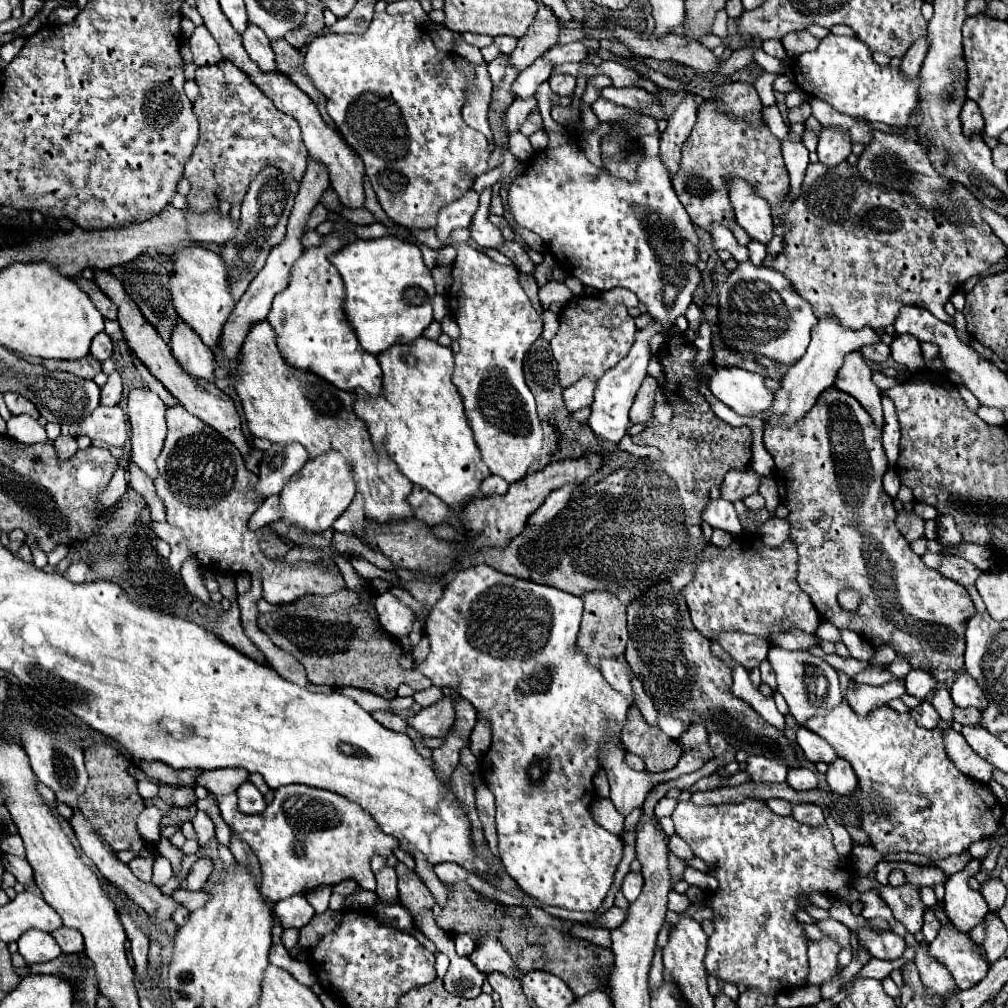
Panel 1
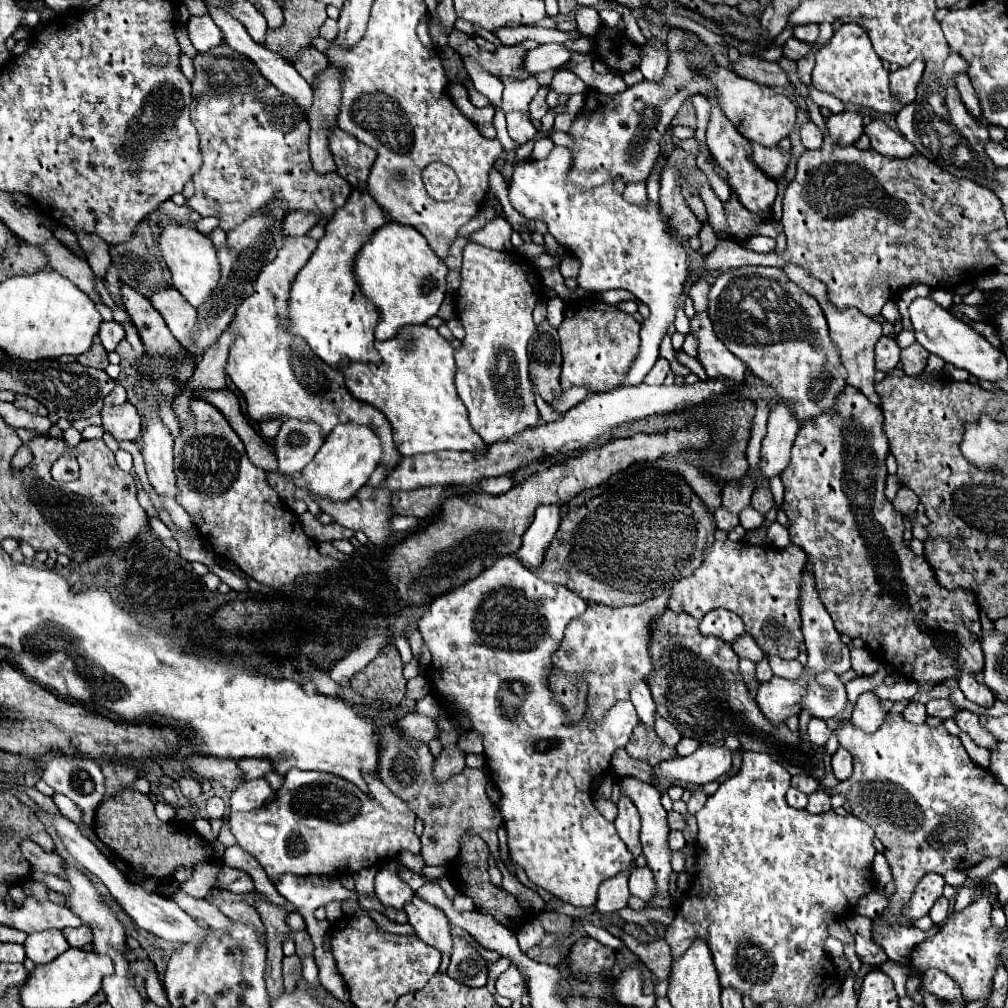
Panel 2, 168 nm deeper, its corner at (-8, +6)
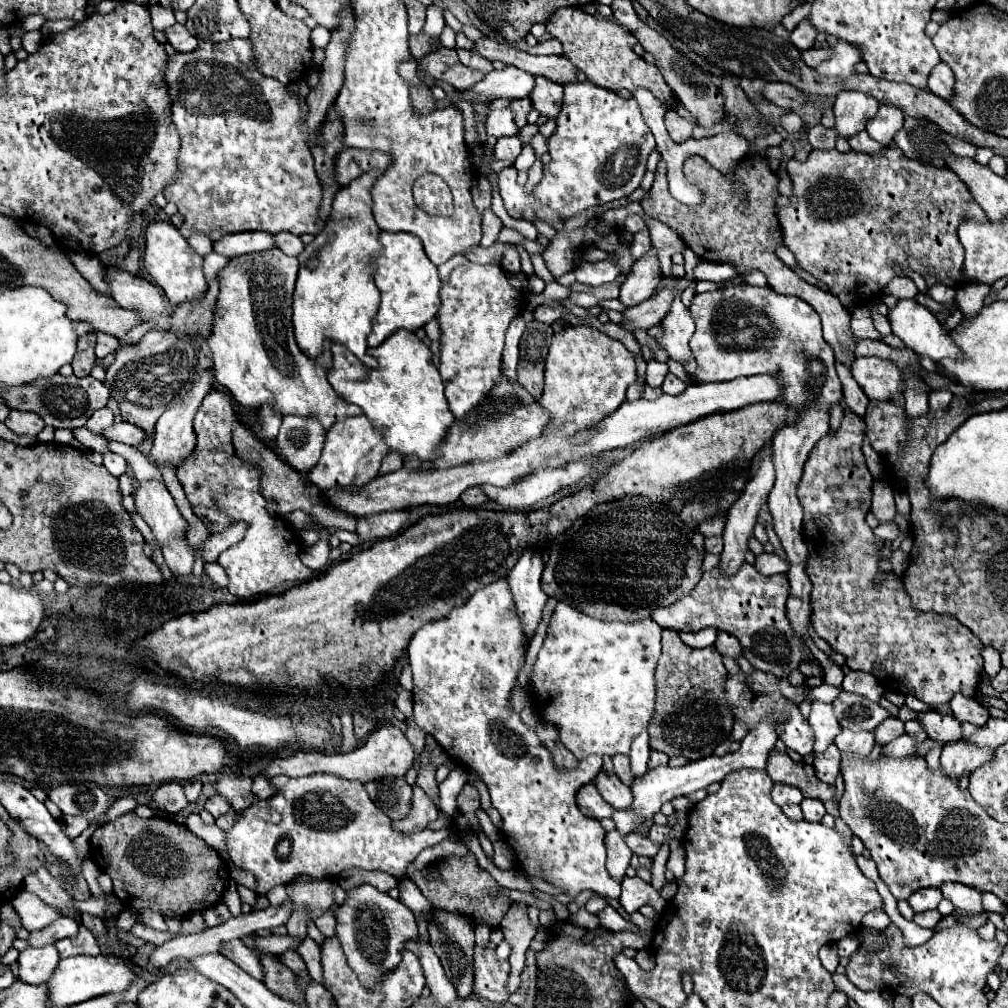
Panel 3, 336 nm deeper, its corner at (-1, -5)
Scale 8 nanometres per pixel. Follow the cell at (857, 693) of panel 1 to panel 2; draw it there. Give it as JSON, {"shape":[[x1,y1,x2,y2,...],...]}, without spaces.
{"shape":[[865,692,857,700,857,706,851,714,851,722,863,732,875,732,885,722,885,716,887,712,881,708,877,696,873,692]]}

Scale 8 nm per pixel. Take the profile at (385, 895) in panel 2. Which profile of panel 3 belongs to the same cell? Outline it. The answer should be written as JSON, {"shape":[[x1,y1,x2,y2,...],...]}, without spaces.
{"shape":[[360,885,348,891,346,903,340,907,336,917,336,935,342,943,350,967,362,979,366,989,374,989,380,975,392,971,400,963,400,951,406,939,416,935,416,919,412,911,402,903,392,899,388,893,378,891,372,885]]}

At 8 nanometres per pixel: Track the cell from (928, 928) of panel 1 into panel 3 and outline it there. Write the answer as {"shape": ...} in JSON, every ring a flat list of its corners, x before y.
{"shape":[[936,909,914,915,914,923,920,925,920,927,926,927,926,929,934,929,940,923,940,919,942,919,942,915]]}

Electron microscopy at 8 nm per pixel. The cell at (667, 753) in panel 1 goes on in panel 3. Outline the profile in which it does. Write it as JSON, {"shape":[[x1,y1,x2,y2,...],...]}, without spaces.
{"shape":[[614,755,612,761,614,761,614,771,616,771,616,775,622,779,622,783,630,785,632,779,634,779,632,773,630,773,630,757,628,757,628,755]]}

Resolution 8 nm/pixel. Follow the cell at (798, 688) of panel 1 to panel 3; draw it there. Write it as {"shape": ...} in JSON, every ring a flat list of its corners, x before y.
{"shape":[[812,701,812,711,810,711,810,717,808,717,808,723,812,725,812,729,816,733,814,751,816,753,826,751,826,747,834,741,834,737,840,731,840,723,834,715,834,705]]}

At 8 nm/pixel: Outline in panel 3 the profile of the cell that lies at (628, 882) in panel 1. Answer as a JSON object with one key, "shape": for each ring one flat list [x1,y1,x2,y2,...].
{"shape":[[624,877,622,879,622,895,620,905,626,913,638,911,642,905,652,905,658,913,664,911,666,901,660,897,660,893,640,877]]}

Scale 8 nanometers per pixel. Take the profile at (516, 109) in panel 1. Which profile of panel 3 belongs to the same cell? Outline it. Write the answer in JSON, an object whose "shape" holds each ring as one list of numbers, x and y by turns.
{"shape":[[500,137,494,147,496,159,508,159,508,161,514,161,520,155,520,151,522,151,520,137]]}

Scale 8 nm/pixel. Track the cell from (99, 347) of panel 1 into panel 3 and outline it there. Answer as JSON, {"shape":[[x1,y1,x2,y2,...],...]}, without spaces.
{"shape":[[96,333,96,357,104,359,108,353,116,351,118,349,118,339,114,335,108,335,108,333]]}

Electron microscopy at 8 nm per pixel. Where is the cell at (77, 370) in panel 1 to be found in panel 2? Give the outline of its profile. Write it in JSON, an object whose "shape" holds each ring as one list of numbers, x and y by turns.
{"shape":[[97,336,93,338,93,346,85,354,79,356,79,362,85,366,91,366,91,368,101,368,101,370,107,368,107,364,109,364,107,352,105,352,105,348]]}

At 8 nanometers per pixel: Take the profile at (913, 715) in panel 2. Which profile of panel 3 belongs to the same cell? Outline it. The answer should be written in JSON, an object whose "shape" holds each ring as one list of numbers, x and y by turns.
{"shape":[[896,717,886,719,886,723,880,723,880,725,874,729,874,737,876,737,876,741,882,743,882,745,890,743,892,739,896,739,896,737,900,737,900,735,904,735,904,733,906,733,904,723,902,723,900,719,896,719]]}

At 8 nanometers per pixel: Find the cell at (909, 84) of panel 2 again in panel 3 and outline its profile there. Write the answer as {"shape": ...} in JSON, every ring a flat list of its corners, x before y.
{"shape":[[880,105,876,117,868,121,866,131,878,143,890,145,892,137,896,135,896,131,902,129,902,123,904,123,904,115,902,115,902,111,898,111,898,107]]}

